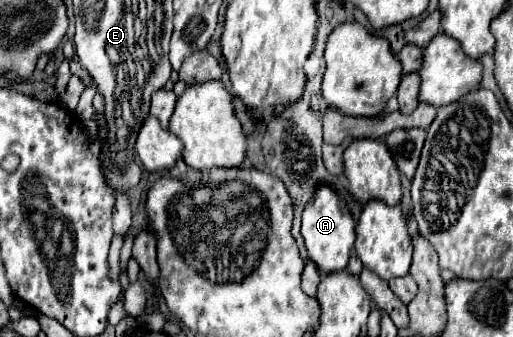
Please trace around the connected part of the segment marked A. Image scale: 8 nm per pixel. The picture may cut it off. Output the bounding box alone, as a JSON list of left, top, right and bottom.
[302,187,354,273]

